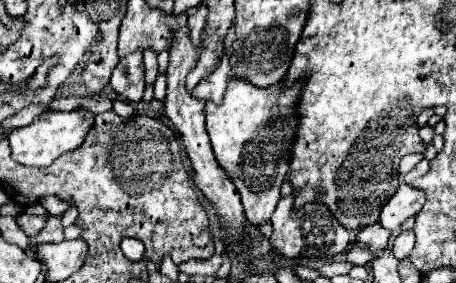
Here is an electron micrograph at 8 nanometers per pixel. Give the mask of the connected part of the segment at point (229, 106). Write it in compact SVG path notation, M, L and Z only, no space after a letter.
M237 81L227 87L221 105L207 105L205 119L213 153L235 183L245 217L253 225L269 221L281 197L279 191L289 171L289 149L297 129L295 105L301 89L301 83L289 89L285 89L283 83L269 89L255 89L247 81Z

